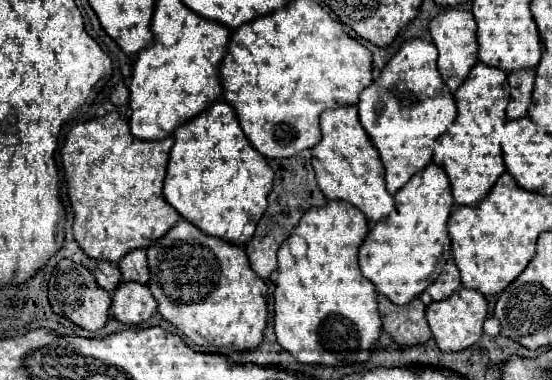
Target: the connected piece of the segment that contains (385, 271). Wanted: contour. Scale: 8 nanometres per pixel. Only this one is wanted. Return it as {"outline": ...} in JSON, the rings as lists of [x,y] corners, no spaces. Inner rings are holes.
{"outline":[[[428,164],[394,194],[394,210],[370,226],[370,232],[358,254],[360,270],[390,302],[400,306],[408,304],[442,272],[450,256],[446,220],[452,212],[452,206],[454,198],[446,172],[436,164]]]}

